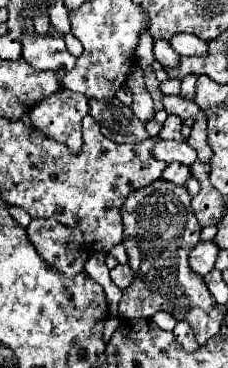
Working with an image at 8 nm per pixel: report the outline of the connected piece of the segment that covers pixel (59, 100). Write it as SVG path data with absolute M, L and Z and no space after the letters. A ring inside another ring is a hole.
M57 90L49 98L41 100L29 114L33 126L41 128L47 138L67 144L71 152L81 150L81 120L89 114L89 104L83 94Z

